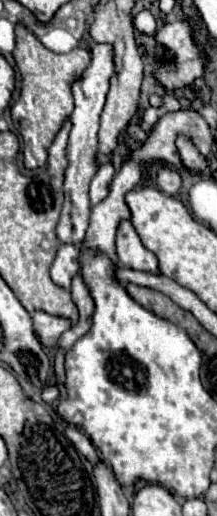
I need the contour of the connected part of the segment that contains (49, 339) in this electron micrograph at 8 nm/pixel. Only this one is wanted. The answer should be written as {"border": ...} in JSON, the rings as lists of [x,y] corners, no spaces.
{"border":[[[35,312],[33,314],[33,328],[39,334],[41,344],[47,348],[53,348],[59,344],[59,336],[71,328],[71,322],[67,318],[51,316],[45,312]]]}

